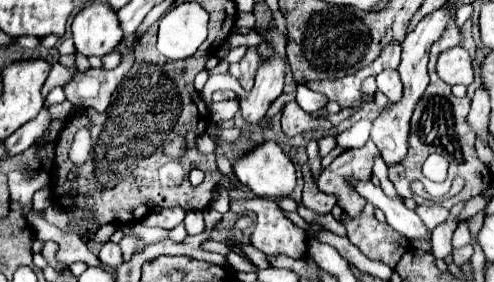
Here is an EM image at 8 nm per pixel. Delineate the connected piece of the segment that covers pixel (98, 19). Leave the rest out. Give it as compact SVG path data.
M93 2L85 6L73 18L73 42L75 50L83 56L105 56L115 50L121 42L121 28L117 24L117 14L107 6Z

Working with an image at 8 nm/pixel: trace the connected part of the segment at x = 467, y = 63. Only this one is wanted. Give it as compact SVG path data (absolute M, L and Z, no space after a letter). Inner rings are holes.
M449 48L439 54L437 66L435 66L439 78L447 84L465 84L469 86L473 82L473 68L471 68L471 58L465 48Z

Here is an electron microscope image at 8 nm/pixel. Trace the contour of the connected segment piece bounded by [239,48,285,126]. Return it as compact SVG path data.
M273 48L273 60L263 60L261 68L257 70L253 90L239 94L241 114L249 126L259 126L271 102L283 94L283 78L283 58L279 58Z

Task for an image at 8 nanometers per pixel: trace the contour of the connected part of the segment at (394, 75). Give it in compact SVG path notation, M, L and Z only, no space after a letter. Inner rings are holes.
M397 70L381 72L377 76L377 90L383 92L391 104L397 104L403 98L403 84L401 84L399 72Z

